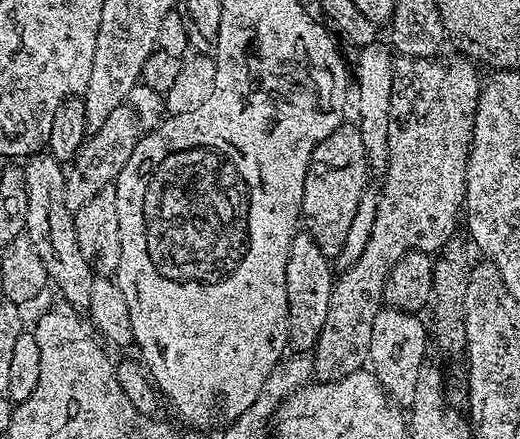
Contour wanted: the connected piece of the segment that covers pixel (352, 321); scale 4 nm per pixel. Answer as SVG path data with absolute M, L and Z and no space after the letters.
M398 55L393 61L391 78L391 107L387 110L387 166L381 180L375 223L367 247L355 261L355 266L344 269L334 279L331 303L327 305L327 318L323 330L311 353L313 376L322 384L330 384L347 374L355 374L366 367L371 350L371 326L375 314L383 306L387 274L391 266L408 252L436 254L459 228L465 206L465 183L469 165L469 147L473 145L473 127L477 100L481 96L483 80L477 77L478 65L468 58L441 61L427 56Z

